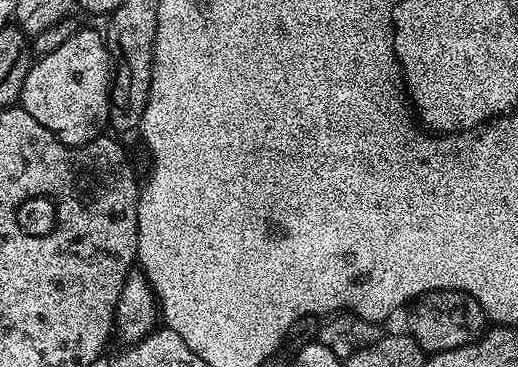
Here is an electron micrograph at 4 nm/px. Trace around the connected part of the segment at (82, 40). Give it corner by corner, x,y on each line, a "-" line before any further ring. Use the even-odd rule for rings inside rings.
78,29
71,41
59,45
59,49
55,49
53,53
40,56
30,66
23,81
19,105
27,113
31,113
31,117
35,117
35,121
39,121
39,125
46,127
59,141
63,141
69,147
82,147
92,139
102,138
104,131
101,130
109,127
110,90
111,60
109,51
105,48
102,32

